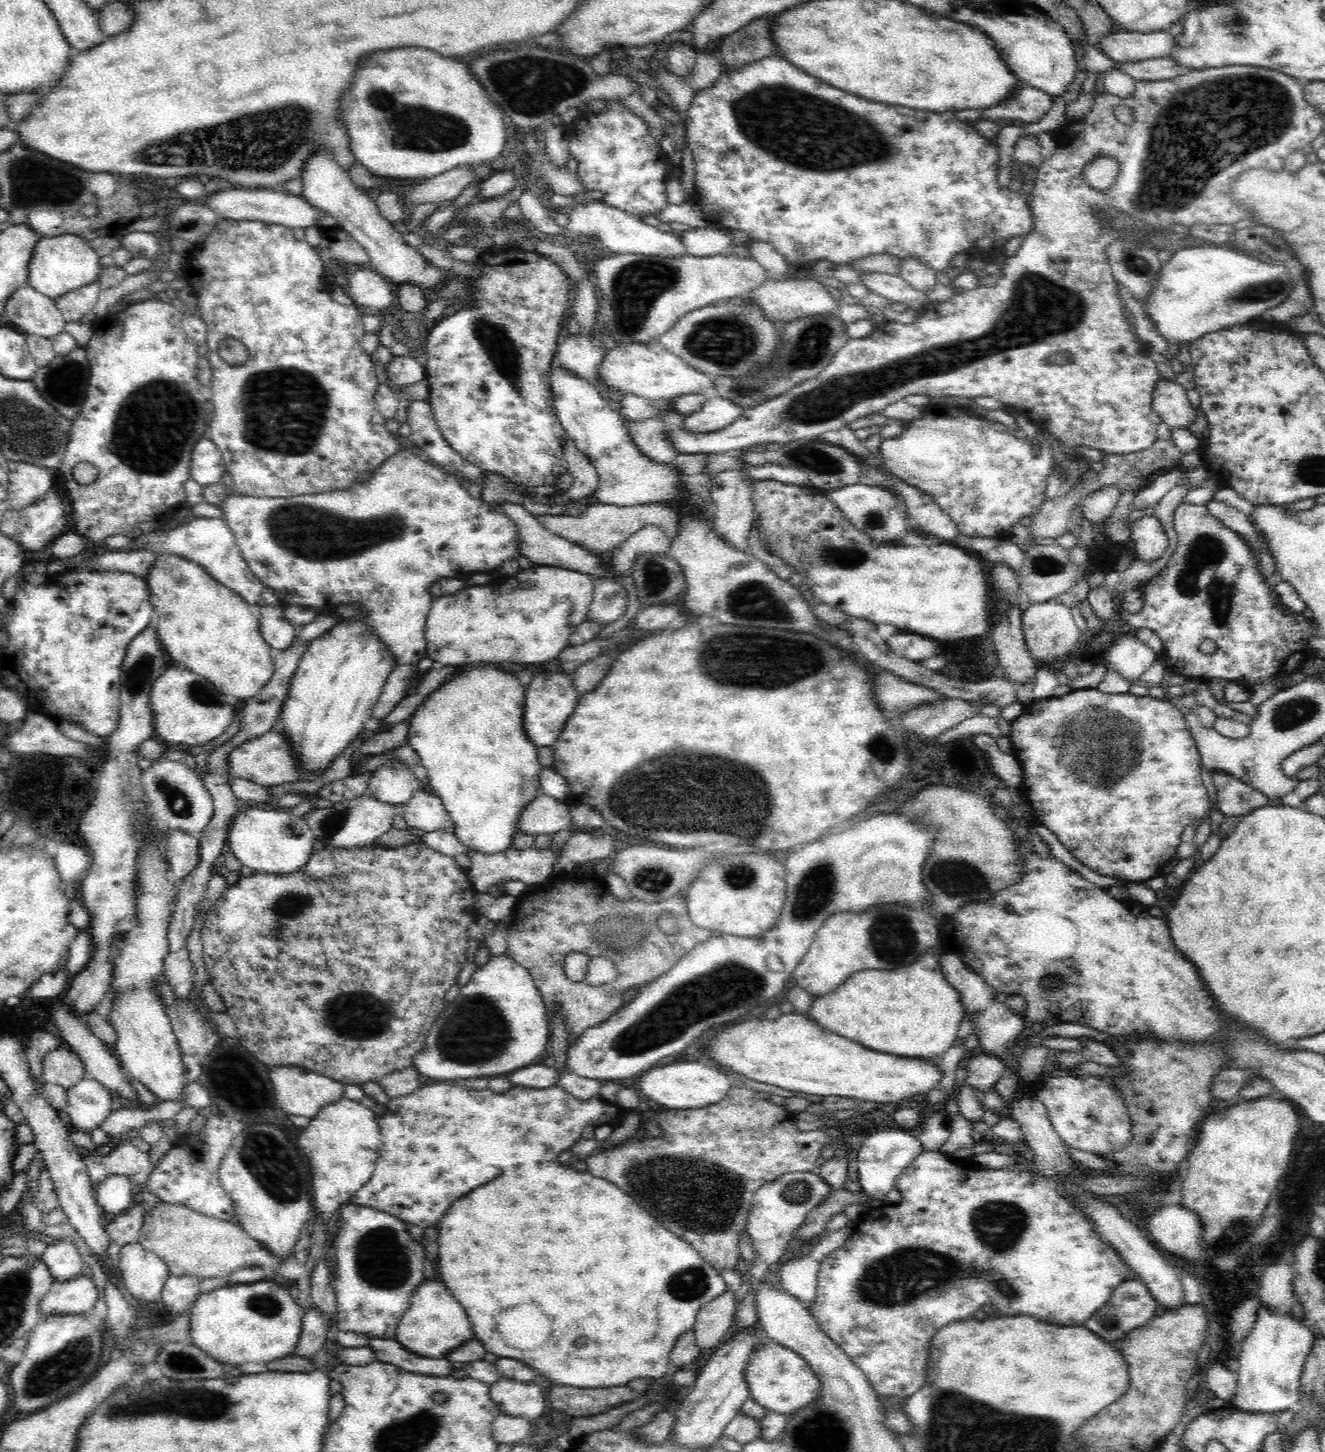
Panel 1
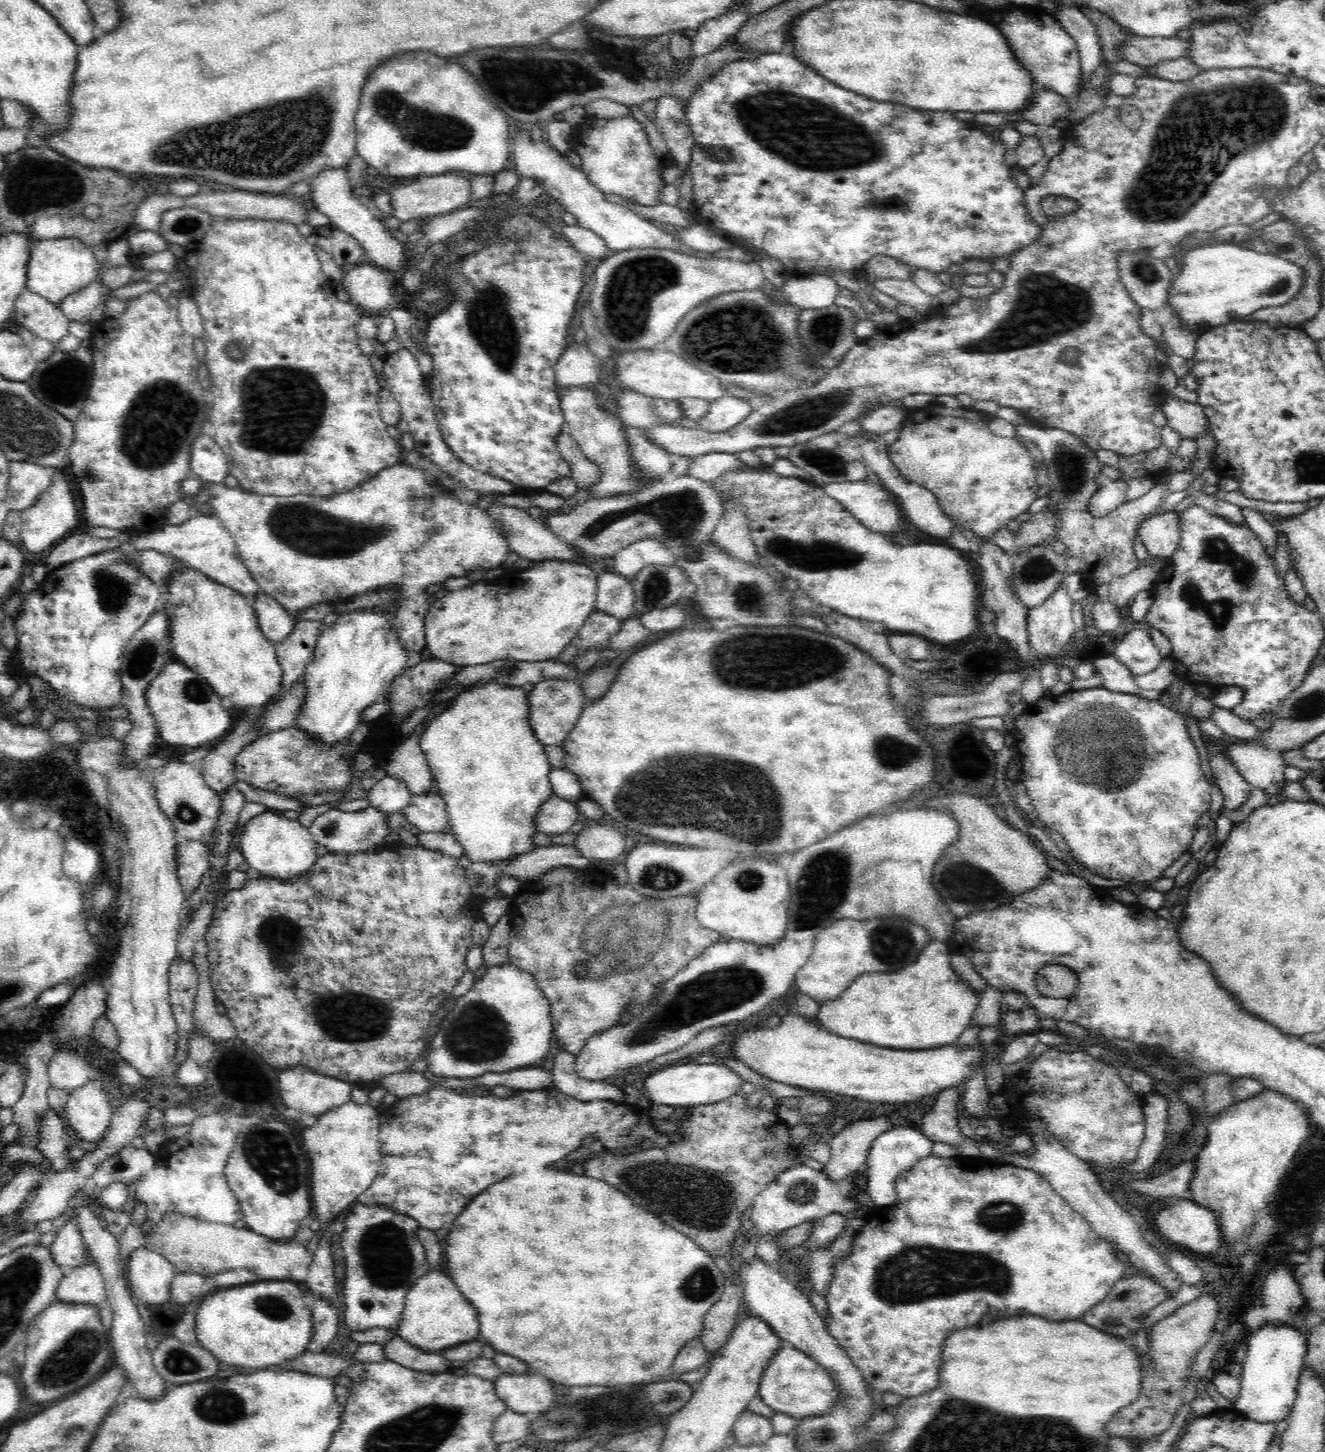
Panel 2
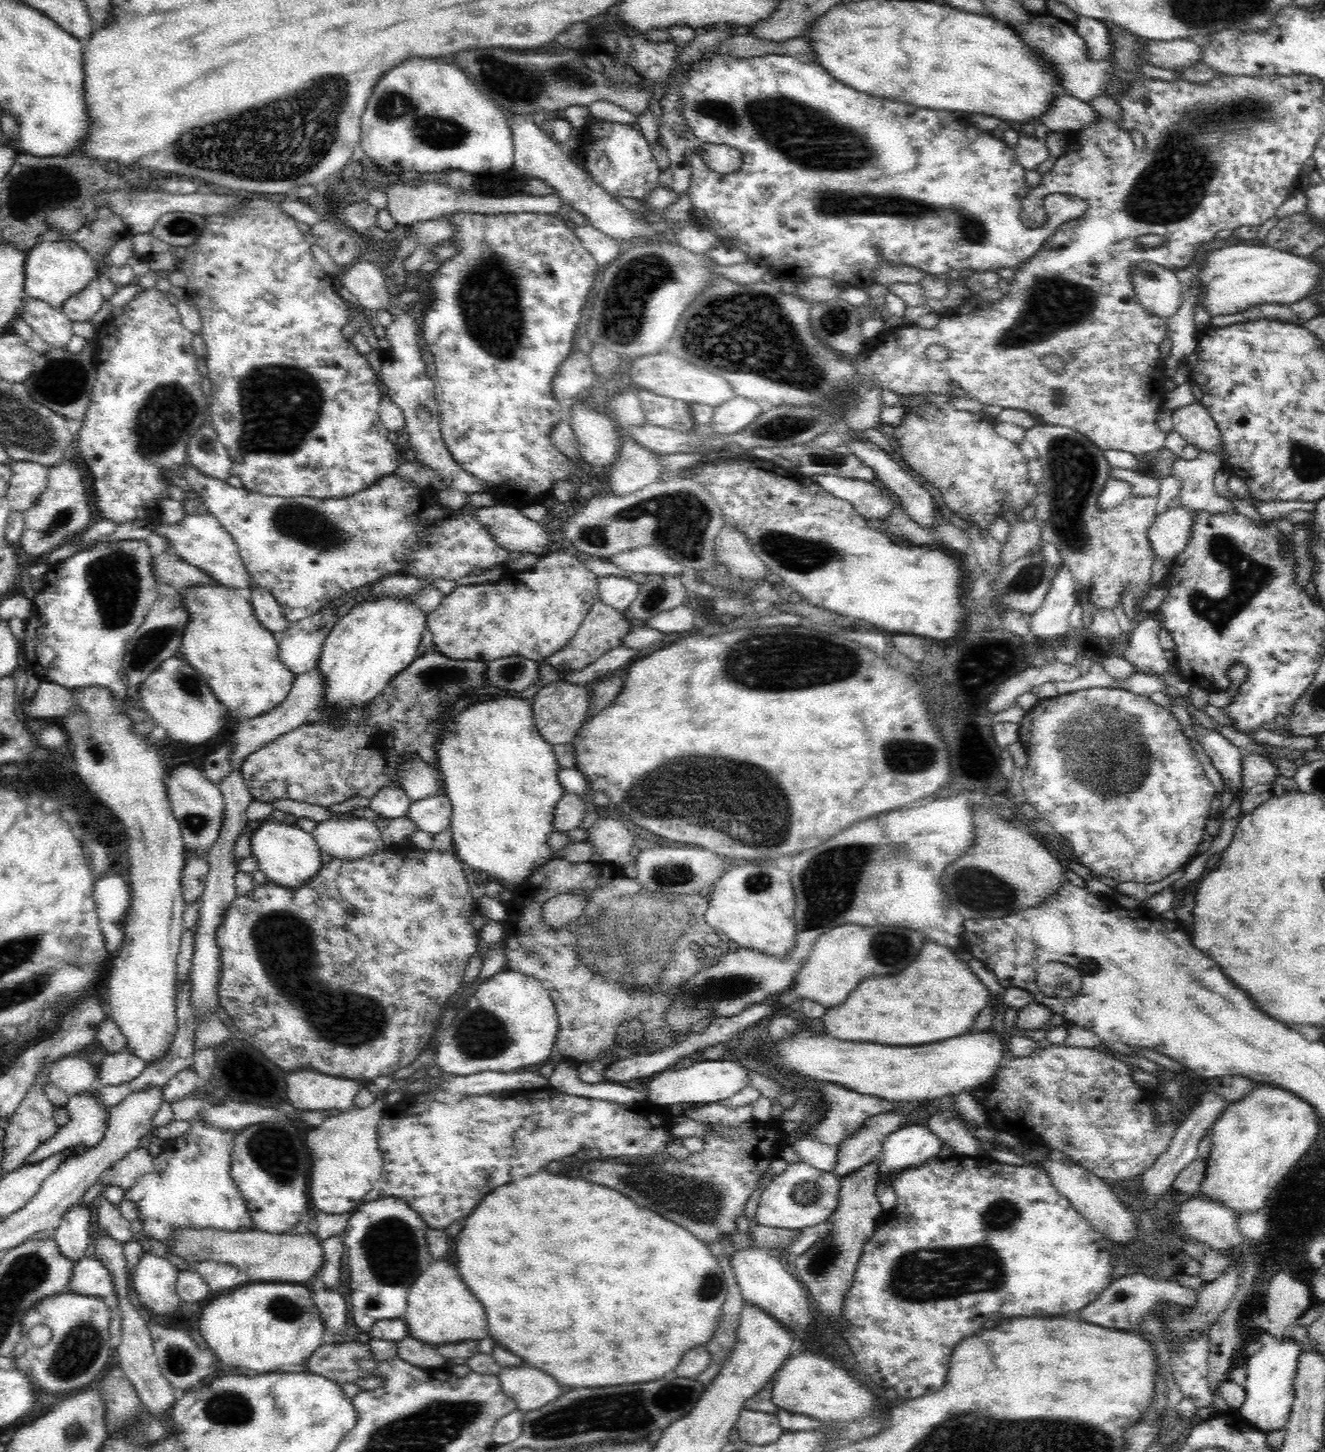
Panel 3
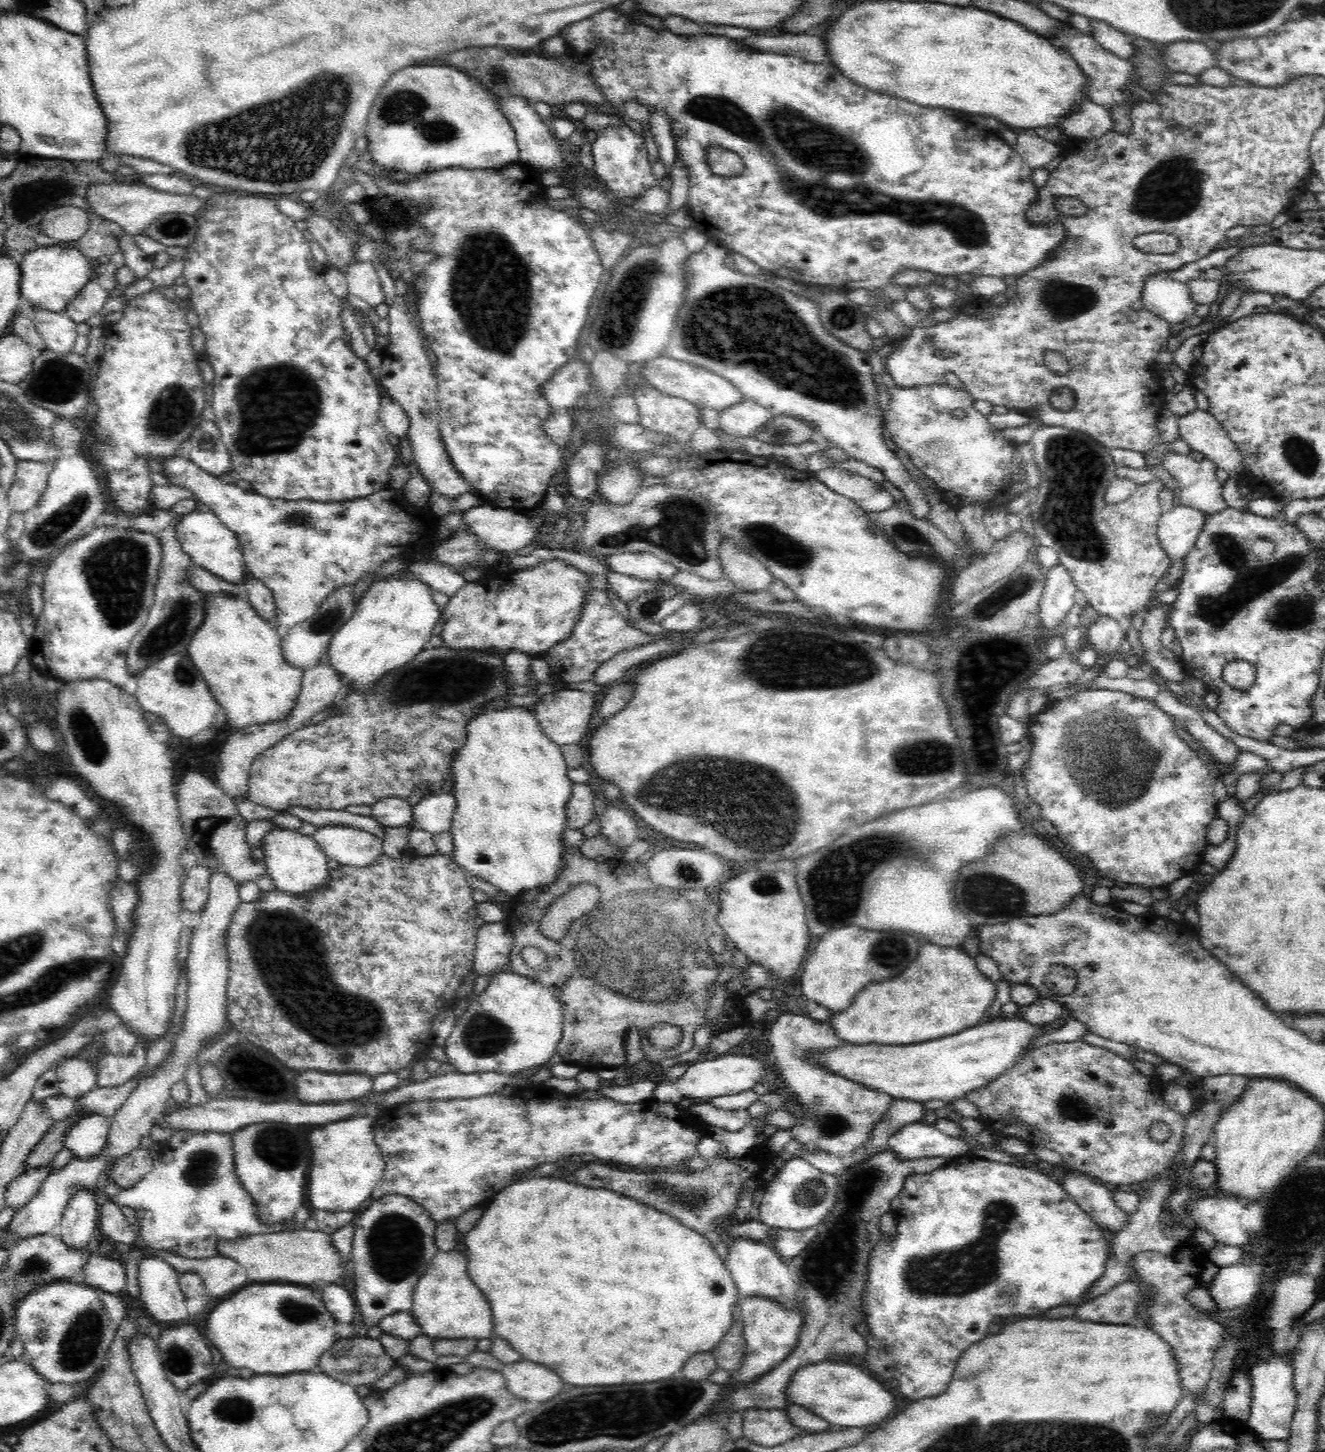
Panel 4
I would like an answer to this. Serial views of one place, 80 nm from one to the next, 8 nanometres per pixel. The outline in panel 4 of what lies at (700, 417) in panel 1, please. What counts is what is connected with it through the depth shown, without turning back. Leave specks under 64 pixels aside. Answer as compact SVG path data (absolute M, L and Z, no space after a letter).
M742 400L730 408L720 411L718 422L719 429L726 435L754 436L772 418L774 415L761 404Z

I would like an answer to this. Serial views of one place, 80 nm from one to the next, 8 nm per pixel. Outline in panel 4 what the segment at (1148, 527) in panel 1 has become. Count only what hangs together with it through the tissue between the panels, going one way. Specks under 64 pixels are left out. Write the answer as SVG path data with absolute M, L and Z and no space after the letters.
M1176 504L1166 508L1158 520L1156 528L1158 541L1164 552L1172 559L1166 576L1167 584L1172 587L1175 587L1186 572L1186 567L1184 568L1186 554L1190 552L1198 534L1202 532L1206 516L1205 512L1190 505Z

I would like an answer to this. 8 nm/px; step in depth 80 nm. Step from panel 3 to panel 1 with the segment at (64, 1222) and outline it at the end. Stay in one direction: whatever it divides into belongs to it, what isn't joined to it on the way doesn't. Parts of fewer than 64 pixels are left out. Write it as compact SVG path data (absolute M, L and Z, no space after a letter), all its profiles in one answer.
M58 1239L48 1245L41 1257L54 1276L55 1282L66 1282L68 1279L82 1275L87 1270L76 1244L68 1239Z

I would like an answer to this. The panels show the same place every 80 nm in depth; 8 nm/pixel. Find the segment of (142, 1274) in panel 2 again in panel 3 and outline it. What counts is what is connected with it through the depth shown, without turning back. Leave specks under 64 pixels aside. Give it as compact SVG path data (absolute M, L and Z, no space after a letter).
M144 1251L132 1270L131 1283L146 1313L158 1316L176 1314L183 1302L176 1291L179 1274L168 1259Z

